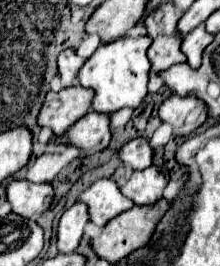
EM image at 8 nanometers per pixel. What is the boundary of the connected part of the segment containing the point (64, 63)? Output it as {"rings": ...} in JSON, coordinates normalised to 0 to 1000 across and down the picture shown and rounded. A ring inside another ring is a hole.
{"rings":[[[300,184],[264,207],[264,282],[282,297],[282,327],[318,327],[345,312],[345,289],[373,244],[382,244],[382,222],[355,214],[336,184]]]}

